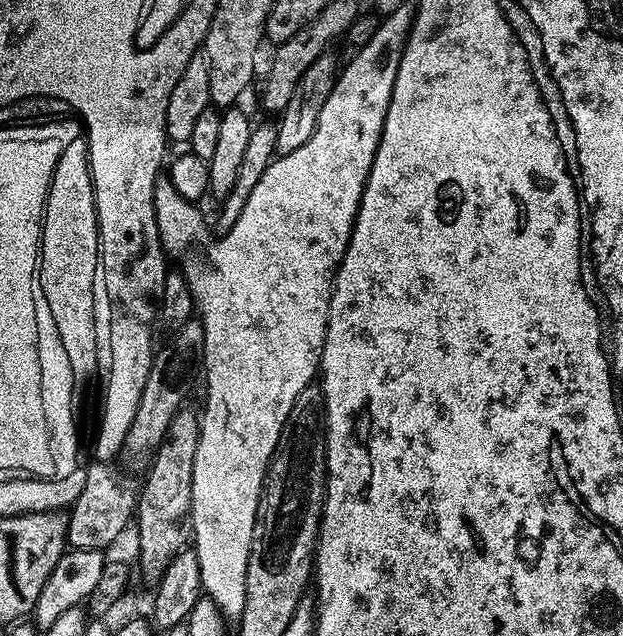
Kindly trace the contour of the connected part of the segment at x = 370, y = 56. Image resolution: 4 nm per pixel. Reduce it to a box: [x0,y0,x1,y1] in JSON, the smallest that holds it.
[180,16,408,620]

